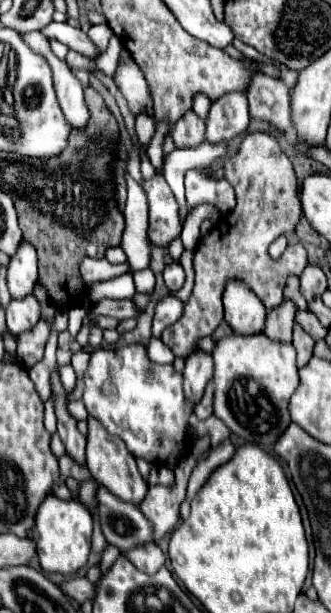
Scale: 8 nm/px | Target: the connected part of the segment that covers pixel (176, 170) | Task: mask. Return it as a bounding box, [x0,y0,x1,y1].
[162,141,226,217]

